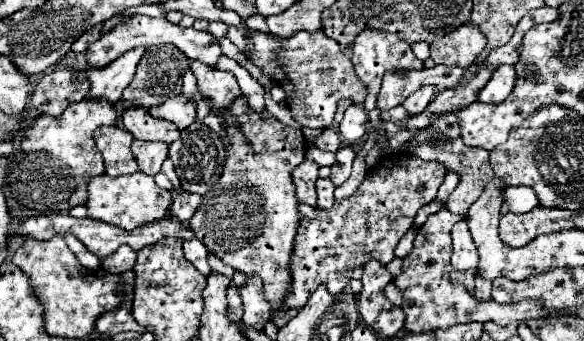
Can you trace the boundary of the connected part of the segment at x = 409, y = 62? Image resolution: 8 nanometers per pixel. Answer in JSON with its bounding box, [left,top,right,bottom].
[352,29,424,111]

